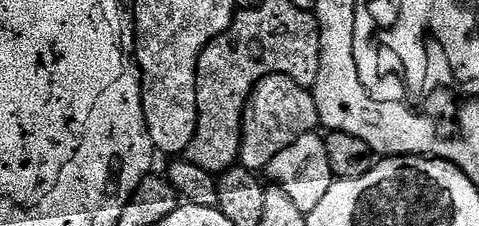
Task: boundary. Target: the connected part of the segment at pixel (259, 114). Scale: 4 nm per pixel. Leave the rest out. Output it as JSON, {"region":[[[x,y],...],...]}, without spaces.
{"region":[[[264,76],[255,85],[244,107],[237,161],[241,167],[262,172],[291,142],[317,129],[318,116],[311,91],[289,76]]]}

